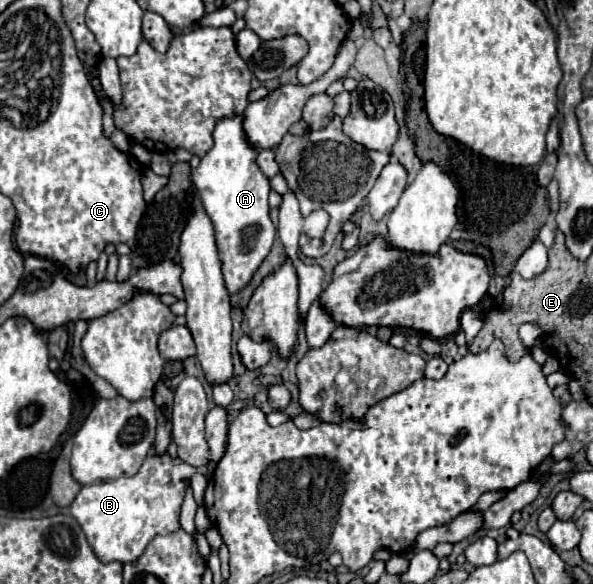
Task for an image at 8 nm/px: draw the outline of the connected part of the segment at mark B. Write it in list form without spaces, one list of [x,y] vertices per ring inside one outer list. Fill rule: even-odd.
[[[169,454],[149,456],[143,468],[131,478],[97,480],[83,486],[69,506],[69,512],[81,524],[89,546],[103,564],[115,560],[121,564],[133,562],[143,554],[153,536],[169,534],[179,528],[179,510],[185,488],[196,472],[211,477],[214,470],[208,464],[201,468],[191,468],[187,464],[177,466]]]

